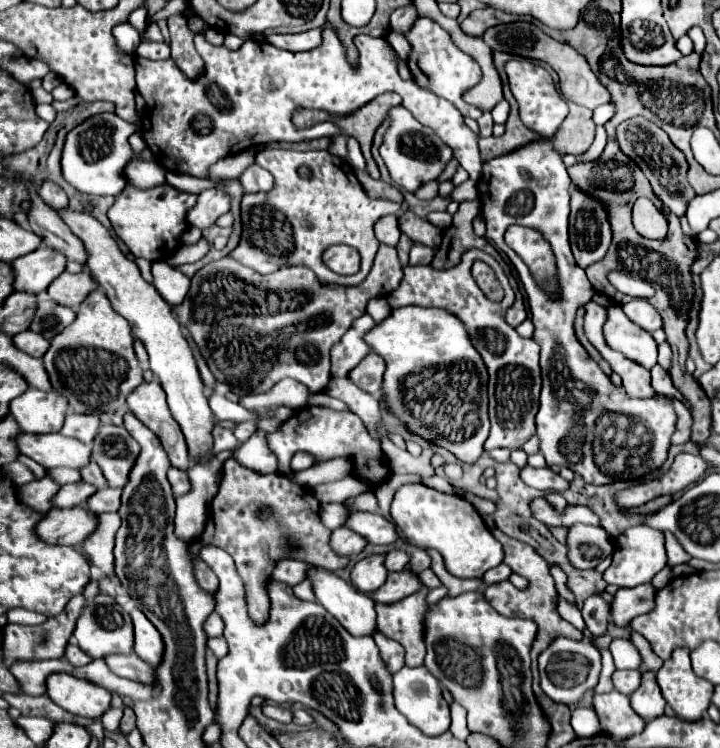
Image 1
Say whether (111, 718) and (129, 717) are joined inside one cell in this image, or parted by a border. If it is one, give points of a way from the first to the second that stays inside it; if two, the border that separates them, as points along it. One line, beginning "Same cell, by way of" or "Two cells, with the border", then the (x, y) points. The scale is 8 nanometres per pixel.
Two cells, with the border (122, 733), (119, 724), (121, 723), (122, 717), (124, 716), (124, 708)

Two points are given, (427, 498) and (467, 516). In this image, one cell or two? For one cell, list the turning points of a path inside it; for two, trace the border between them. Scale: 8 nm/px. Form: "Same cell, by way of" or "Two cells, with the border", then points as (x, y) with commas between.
Same cell, by way of (458, 529)

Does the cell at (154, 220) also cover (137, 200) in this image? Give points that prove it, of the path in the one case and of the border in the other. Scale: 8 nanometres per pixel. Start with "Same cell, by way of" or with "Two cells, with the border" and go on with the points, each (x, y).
Same cell, by way of (151, 208)

